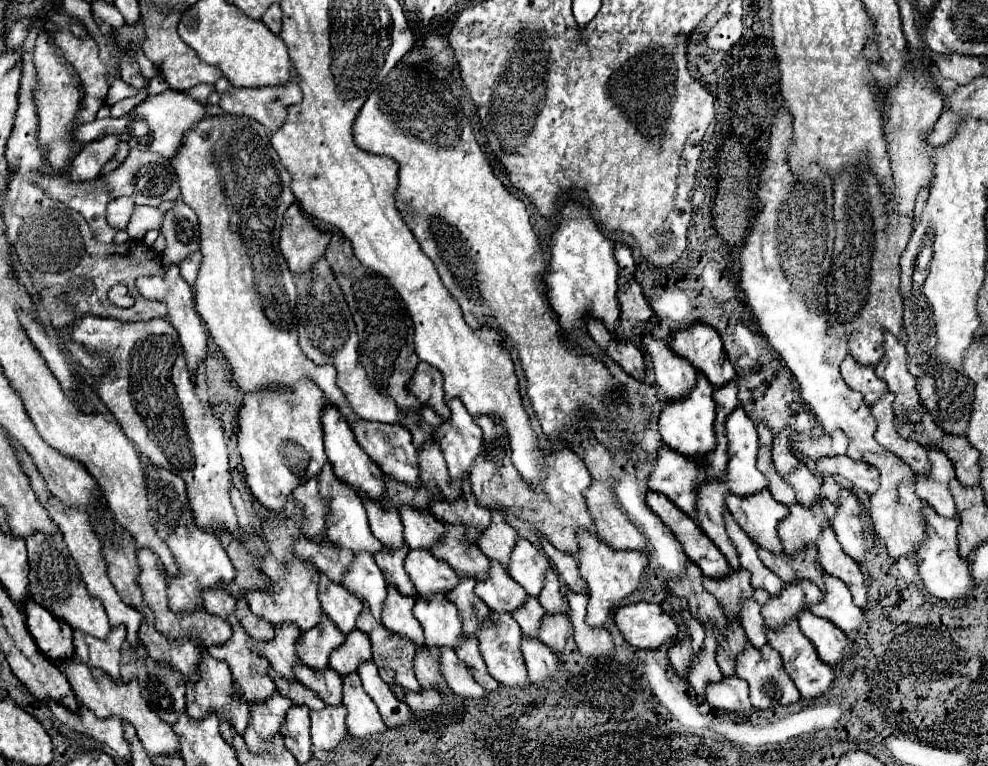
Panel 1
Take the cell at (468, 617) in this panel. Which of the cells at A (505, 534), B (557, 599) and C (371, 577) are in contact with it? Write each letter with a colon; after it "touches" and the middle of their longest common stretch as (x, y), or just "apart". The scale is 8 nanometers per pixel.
A: apart
B: apart
C: apart

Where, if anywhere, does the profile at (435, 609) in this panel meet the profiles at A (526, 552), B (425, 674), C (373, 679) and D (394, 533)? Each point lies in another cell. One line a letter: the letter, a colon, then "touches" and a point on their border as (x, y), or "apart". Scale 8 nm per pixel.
A: apart
B: touches (431, 647)
C: apart
D: apart

